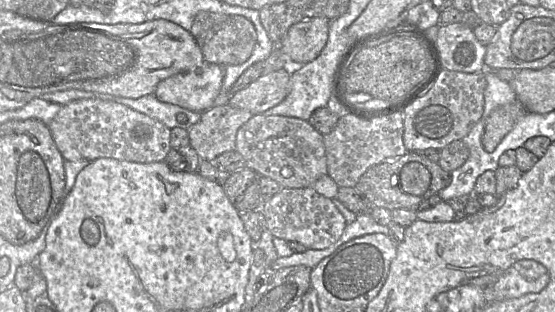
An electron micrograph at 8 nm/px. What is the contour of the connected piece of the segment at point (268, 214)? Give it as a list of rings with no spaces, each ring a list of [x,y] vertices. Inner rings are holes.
[[[312,187],[282,188],[260,208],[268,230],[273,236],[296,241],[308,249],[325,249],[335,243],[343,233],[347,222],[332,199],[318,193]]]

